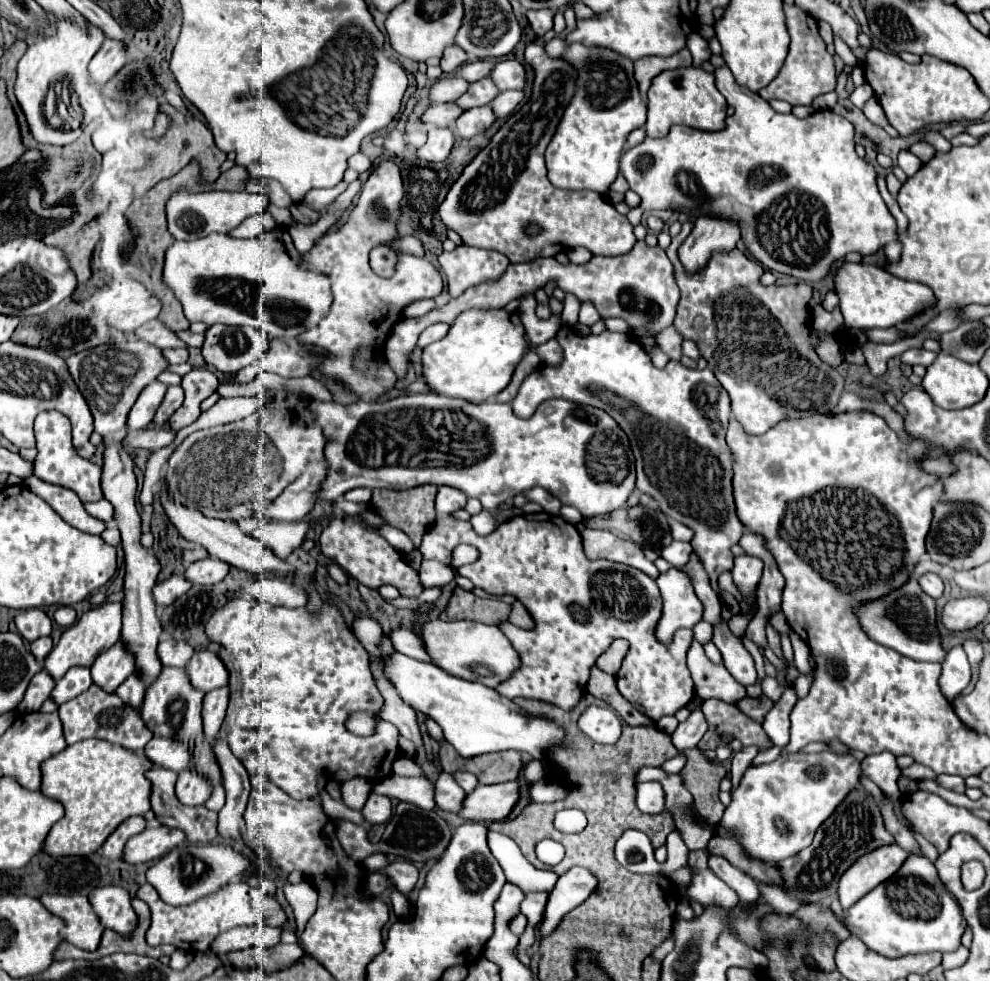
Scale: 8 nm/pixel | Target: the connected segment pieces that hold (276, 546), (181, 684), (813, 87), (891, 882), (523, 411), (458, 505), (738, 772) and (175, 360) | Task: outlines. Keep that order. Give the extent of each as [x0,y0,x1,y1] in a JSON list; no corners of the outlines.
[[254,521,308,559],[144,667,224,811],[758,5,836,105],[844,855,966,957],[512,331,746,571],[436,487,466,515],[730,746,759,791],[164,349,188,365]]

